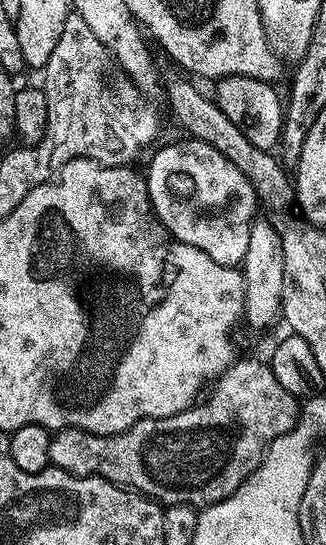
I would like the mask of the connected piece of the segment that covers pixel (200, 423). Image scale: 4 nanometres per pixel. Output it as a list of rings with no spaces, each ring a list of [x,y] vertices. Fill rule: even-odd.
[[[237,358],[232,366],[227,367],[221,373],[219,379],[211,384],[207,395],[208,400],[205,403],[203,401],[197,402],[195,405],[186,408],[182,413],[174,413],[170,417],[139,419],[134,425],[130,425],[130,429],[120,431],[117,435],[95,435],[77,427],[63,427],[61,431],[53,431],[51,432],[52,440],[50,441],[50,464],[71,475],[97,475],[100,479],[109,479],[112,483],[117,483],[119,487],[139,491],[141,495],[146,495],[161,505],[189,503],[191,507],[203,509],[210,506],[211,503],[222,501],[226,497],[233,495],[246,481],[246,477],[250,477],[250,473],[254,473],[254,469],[258,469],[258,465],[263,461],[268,446],[278,437],[282,437],[282,433],[294,429],[300,414],[301,404],[298,402],[297,396],[286,393],[286,389],[282,389],[282,385],[278,382],[278,377],[274,377],[271,366],[267,362],[259,363],[256,359]]]

